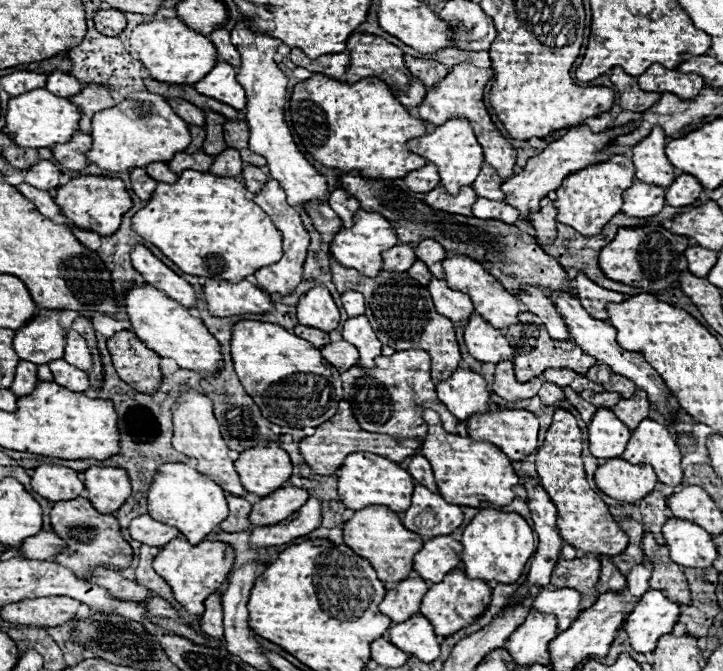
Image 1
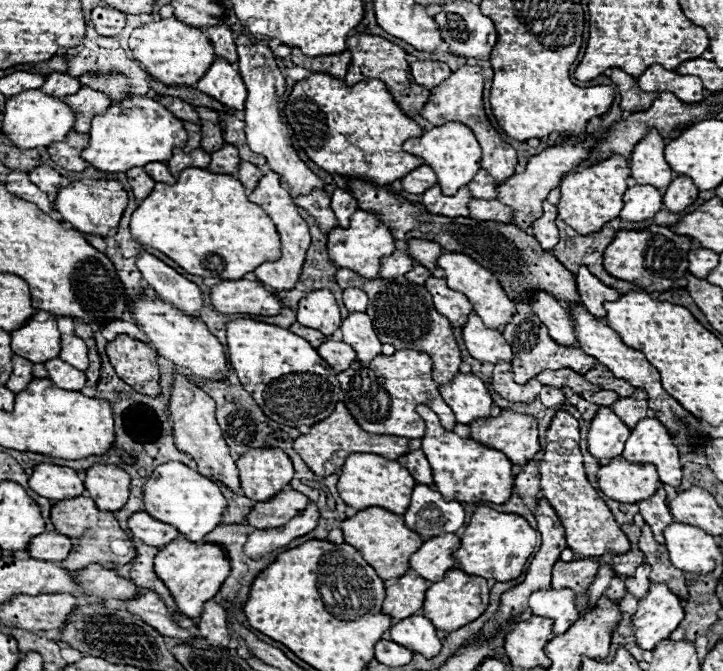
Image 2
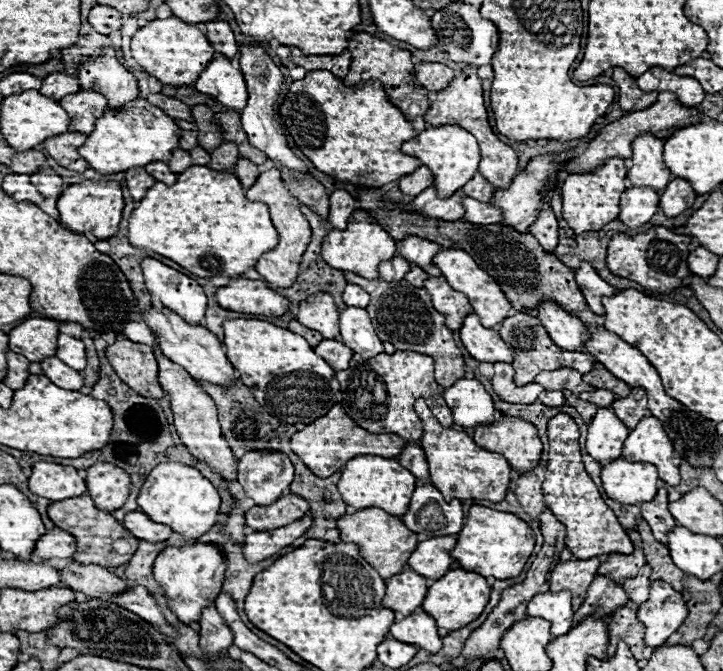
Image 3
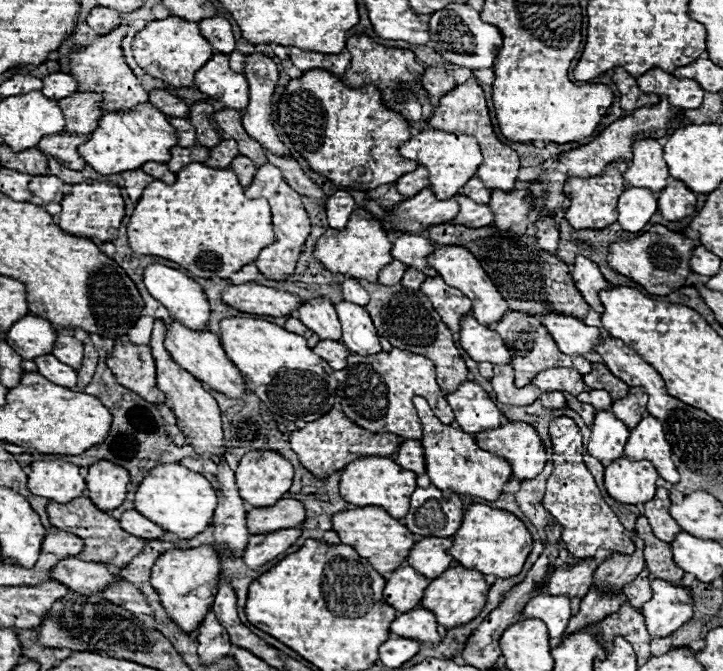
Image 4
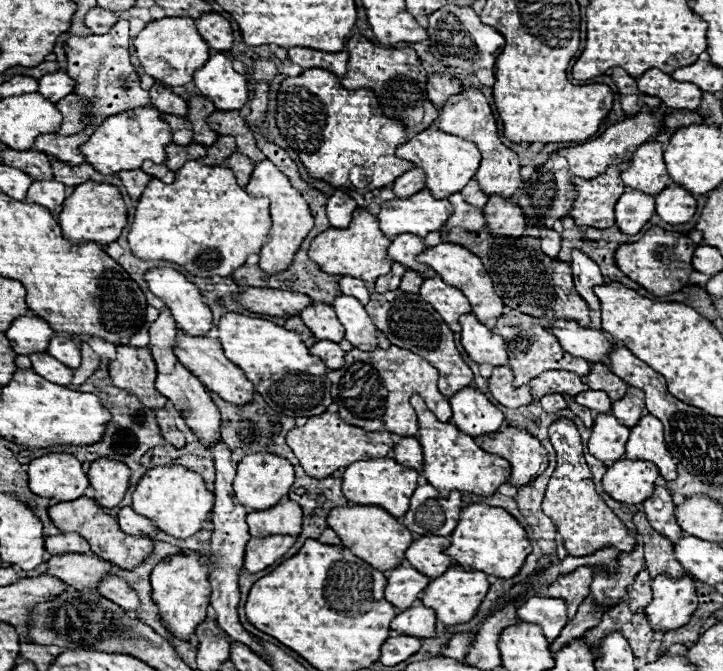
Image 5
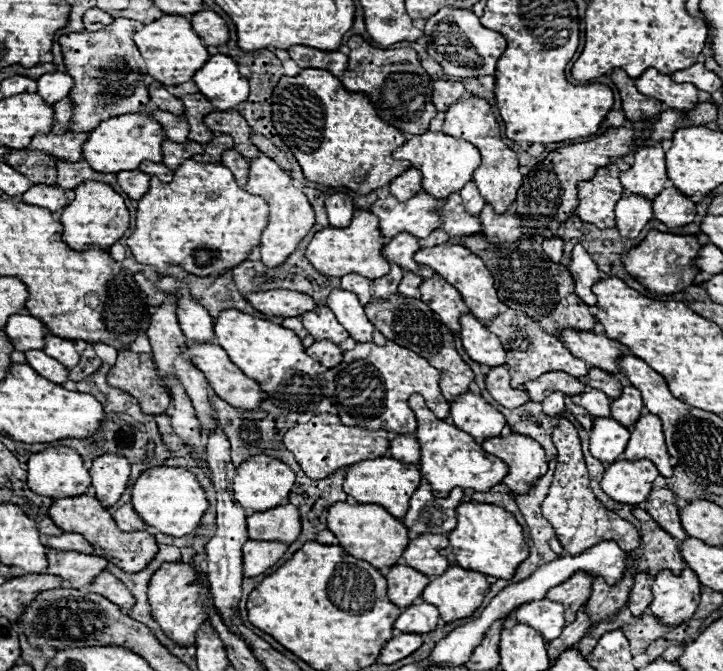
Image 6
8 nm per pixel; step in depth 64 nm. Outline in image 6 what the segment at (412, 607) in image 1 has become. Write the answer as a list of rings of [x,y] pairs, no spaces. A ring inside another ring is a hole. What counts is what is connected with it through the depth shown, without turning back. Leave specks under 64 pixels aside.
[[[402,564],[392,566],[386,574],[386,580],[388,580],[388,598],[400,608],[412,606],[412,602],[422,594],[422,590],[430,582],[428,576]]]

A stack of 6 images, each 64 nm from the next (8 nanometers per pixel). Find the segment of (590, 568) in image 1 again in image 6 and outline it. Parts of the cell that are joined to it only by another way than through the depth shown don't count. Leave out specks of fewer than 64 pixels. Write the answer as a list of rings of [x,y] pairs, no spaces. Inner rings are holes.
[[[574,574],[574,578],[568,578],[566,582],[562,582],[562,586],[554,586],[554,590],[548,590],[548,600],[564,604],[568,624],[576,618],[578,608],[588,602],[592,580],[594,578],[590,578],[590,574]]]

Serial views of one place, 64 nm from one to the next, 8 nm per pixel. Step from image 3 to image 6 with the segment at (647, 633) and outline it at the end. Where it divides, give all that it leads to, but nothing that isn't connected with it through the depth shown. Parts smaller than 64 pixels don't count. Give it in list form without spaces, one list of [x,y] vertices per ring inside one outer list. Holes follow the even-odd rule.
[[[688,566],[680,576],[674,576],[670,570],[662,570],[654,578],[652,594],[654,600],[648,606],[650,612],[662,624],[678,626],[694,616],[700,602],[700,582]]]

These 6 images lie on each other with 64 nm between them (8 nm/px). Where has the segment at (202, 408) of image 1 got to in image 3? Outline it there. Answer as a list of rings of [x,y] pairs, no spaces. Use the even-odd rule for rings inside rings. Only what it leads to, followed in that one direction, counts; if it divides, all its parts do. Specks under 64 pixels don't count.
[[[154,344],[154,354],[158,358],[158,380],[162,390],[168,394],[170,398],[170,408],[174,414],[174,426],[176,432],[180,436],[180,442],[188,448],[188,452],[198,460],[208,464],[214,472],[218,472],[226,482],[234,482],[236,480],[236,462],[234,462],[234,454],[228,446],[228,442],[224,440],[222,432],[220,432],[220,424],[218,424],[218,414],[216,414],[216,404],[214,400],[202,390],[202,386],[198,386],[194,382],[194,378],[178,364],[170,362],[158,348],[158,344]]]

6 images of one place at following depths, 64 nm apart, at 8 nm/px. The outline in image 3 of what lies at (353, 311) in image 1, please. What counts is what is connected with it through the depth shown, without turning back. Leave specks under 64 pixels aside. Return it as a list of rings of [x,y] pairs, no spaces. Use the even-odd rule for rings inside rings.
[[[346,284],[346,290],[344,290],[344,302],[346,306],[358,306],[358,308],[366,308],[368,306],[368,292],[364,292],[360,286],[356,284]]]

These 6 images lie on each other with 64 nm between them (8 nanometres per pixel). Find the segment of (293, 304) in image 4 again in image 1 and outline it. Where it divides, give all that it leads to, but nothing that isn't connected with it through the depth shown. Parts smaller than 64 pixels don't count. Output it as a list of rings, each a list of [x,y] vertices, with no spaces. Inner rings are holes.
[[[208,280],[202,286],[202,300],[216,318],[238,316],[238,314],[264,314],[274,310],[274,302],[266,292],[254,284],[242,280],[238,284],[226,280]]]

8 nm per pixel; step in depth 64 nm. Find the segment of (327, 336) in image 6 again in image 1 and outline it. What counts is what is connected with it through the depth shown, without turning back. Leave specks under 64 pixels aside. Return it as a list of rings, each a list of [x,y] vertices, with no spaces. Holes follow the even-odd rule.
[[[316,286],[308,290],[304,296],[300,296],[296,308],[298,308],[298,322],[310,328],[332,332],[340,322],[338,306],[334,304],[330,292],[324,286]]]

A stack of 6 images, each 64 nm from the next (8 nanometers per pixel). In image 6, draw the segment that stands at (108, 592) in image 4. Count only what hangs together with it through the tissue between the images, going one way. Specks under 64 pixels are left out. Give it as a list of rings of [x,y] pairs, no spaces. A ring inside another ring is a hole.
[[[102,572],[94,580],[94,584],[90,584],[90,592],[108,598],[116,606],[122,606],[124,610],[130,610],[130,606],[134,606],[134,596],[130,594],[130,590],[126,590],[126,586],[110,572]]]

